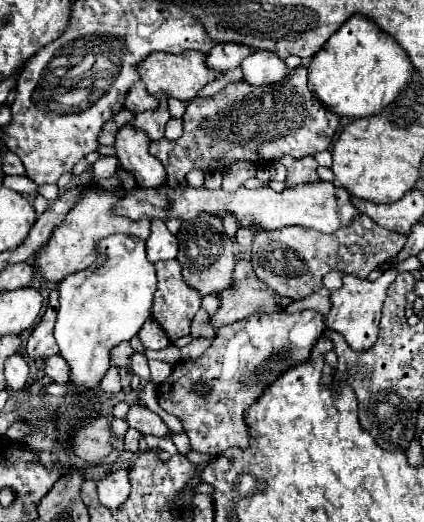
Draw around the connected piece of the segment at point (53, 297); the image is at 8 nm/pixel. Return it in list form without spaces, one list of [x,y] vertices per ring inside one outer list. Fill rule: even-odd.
[[[53,289],[49,293],[49,305],[45,309],[45,315],[41,317],[41,321],[37,323],[37,327],[33,329],[33,333],[29,335],[27,341],[27,355],[31,359],[37,357],[51,357],[51,355],[59,355],[59,347],[53,339],[53,325],[55,325],[55,317],[57,317],[57,289]]]

